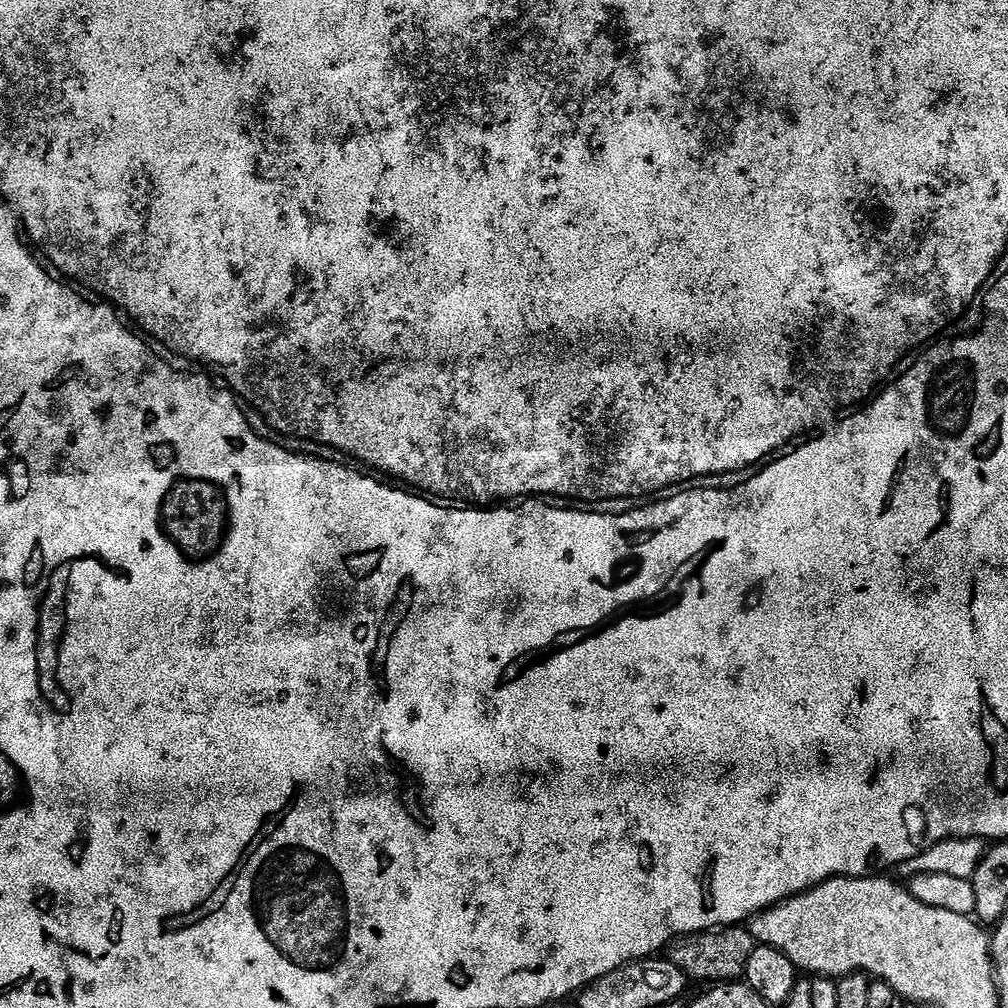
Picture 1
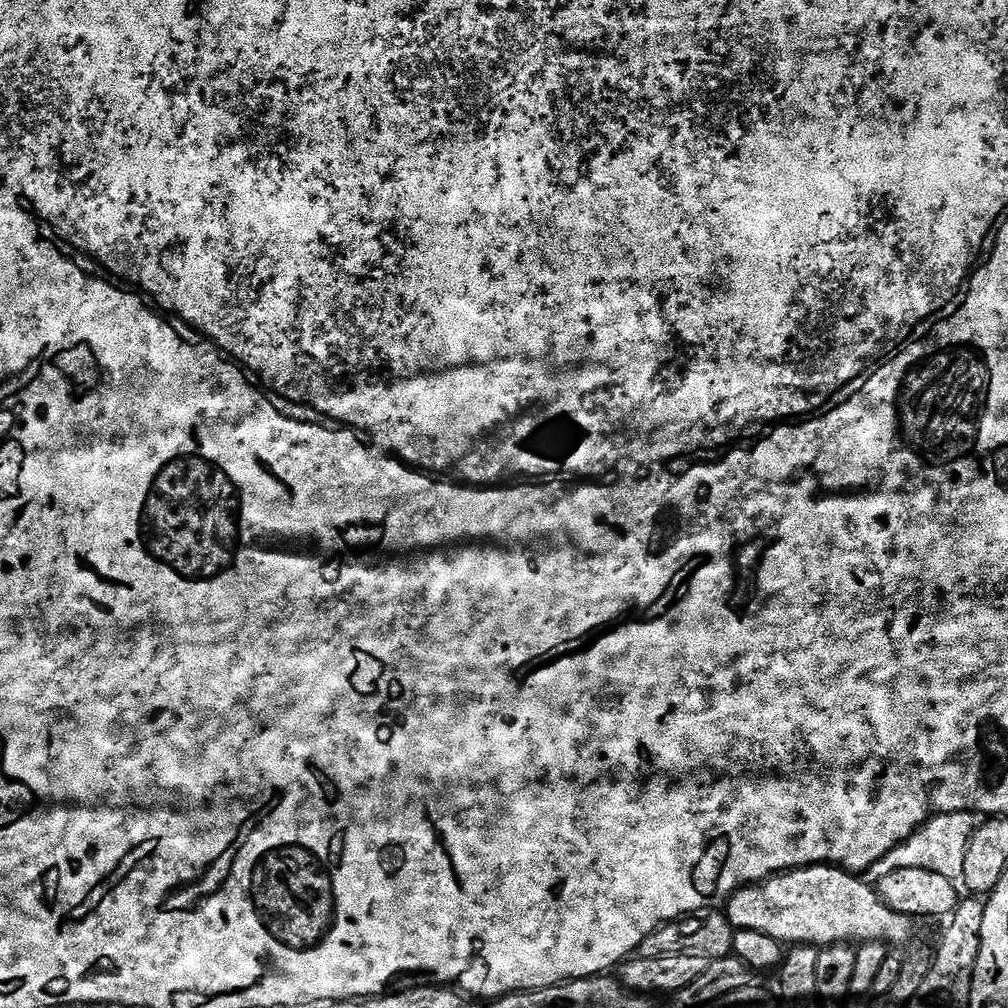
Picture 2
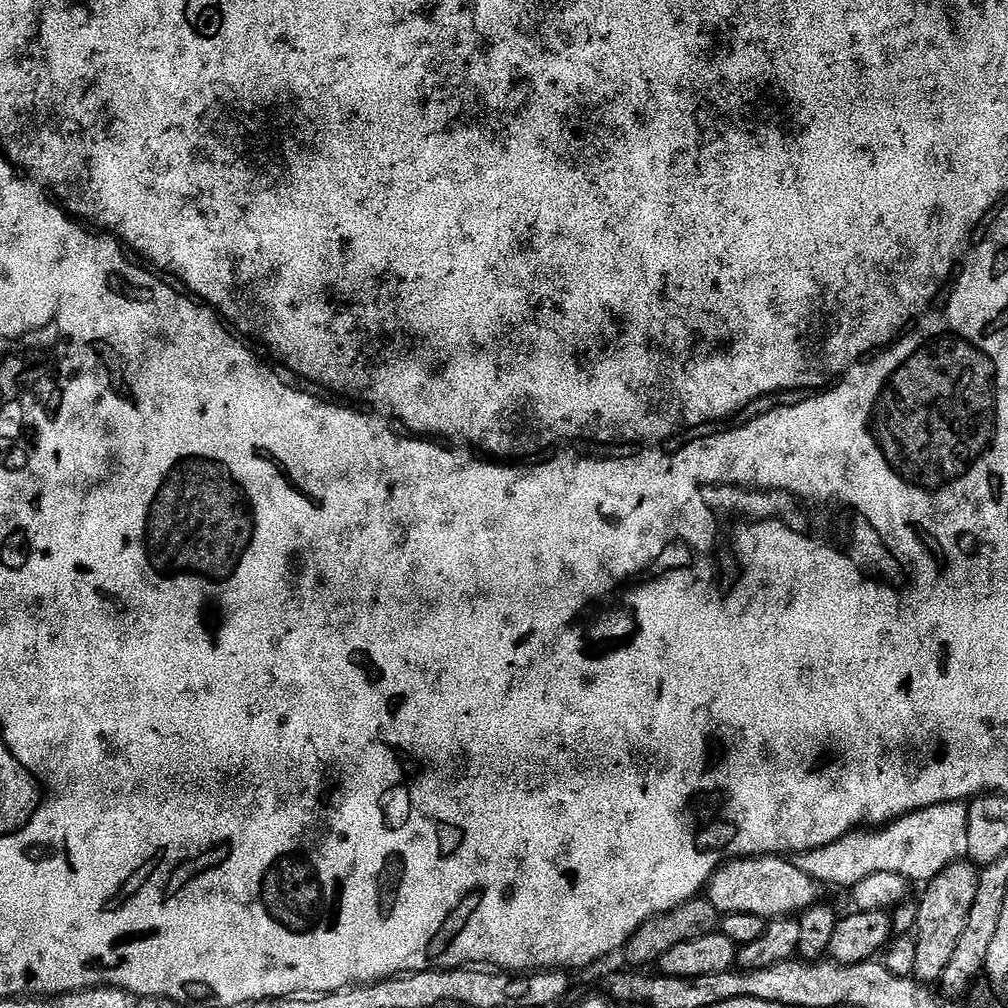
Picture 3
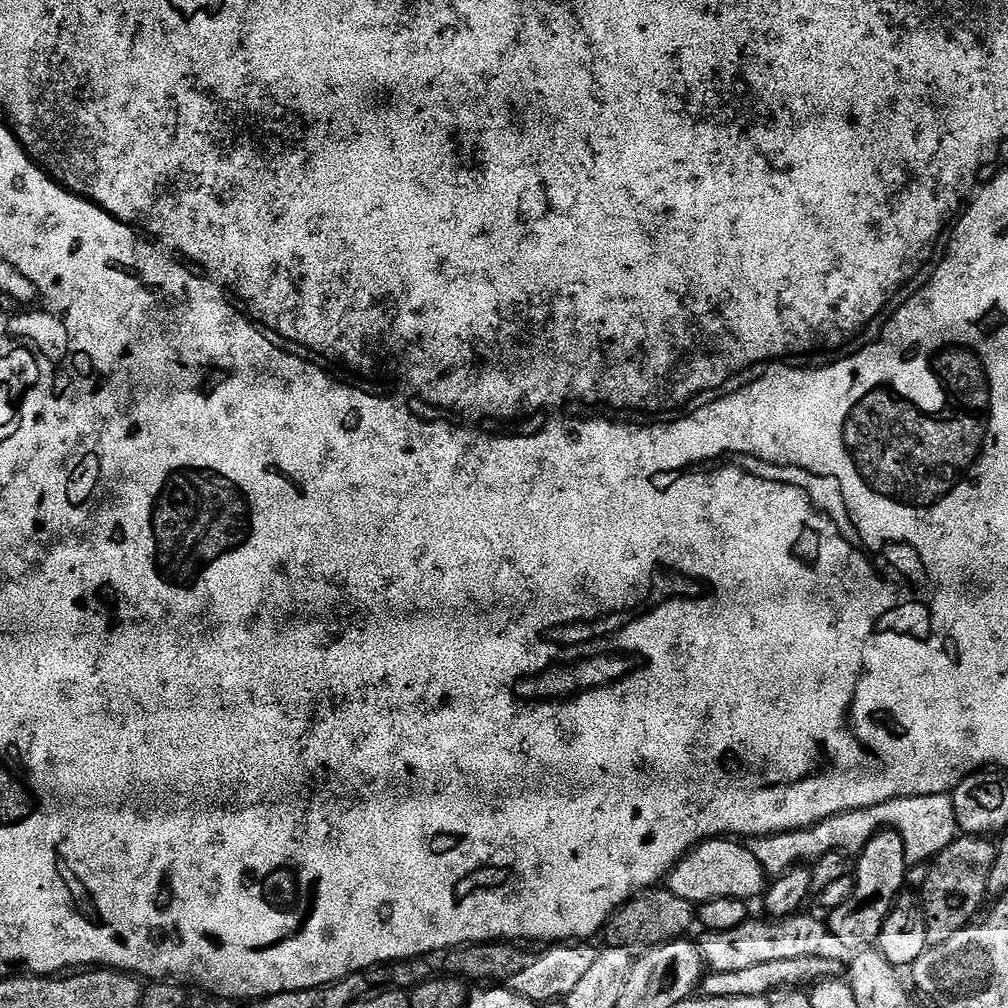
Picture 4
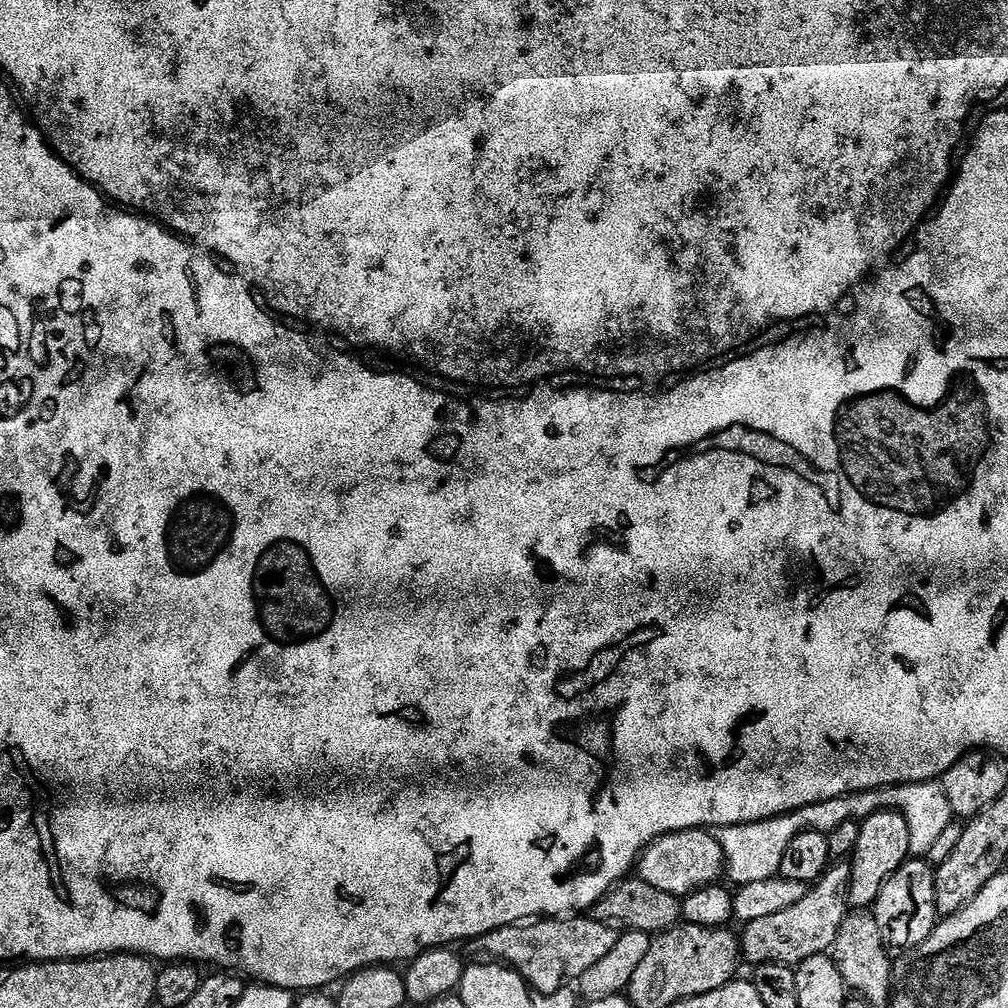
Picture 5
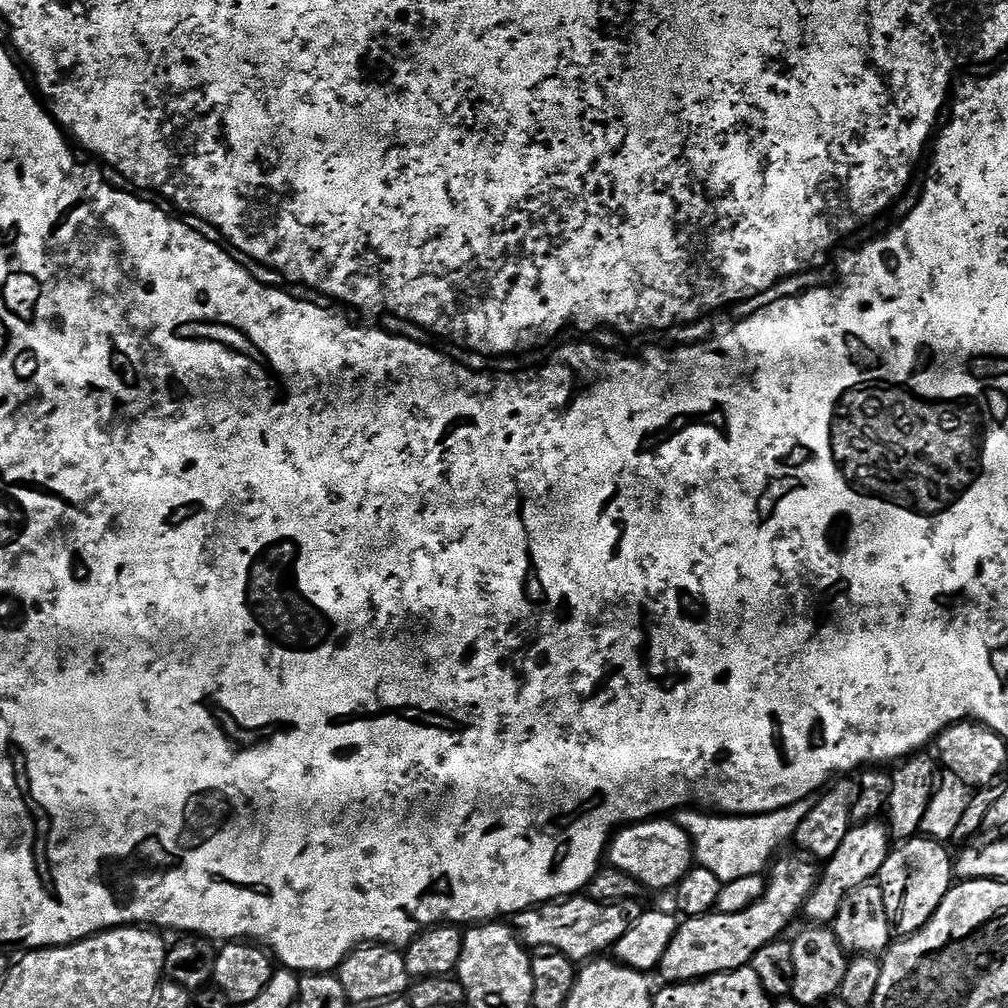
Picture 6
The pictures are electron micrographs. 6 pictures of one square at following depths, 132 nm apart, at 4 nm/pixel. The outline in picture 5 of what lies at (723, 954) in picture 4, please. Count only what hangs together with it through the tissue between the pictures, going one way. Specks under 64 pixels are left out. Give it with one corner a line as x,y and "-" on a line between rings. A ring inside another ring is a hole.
836,862
828,871
809,887
802,902
786,906
778,914
758,918
755,922
744,924
739,933
740,951
743,959
757,964
800,964
806,958
814,958
831,953
836,947
838,930
850,911
850,884
852,865
848,862

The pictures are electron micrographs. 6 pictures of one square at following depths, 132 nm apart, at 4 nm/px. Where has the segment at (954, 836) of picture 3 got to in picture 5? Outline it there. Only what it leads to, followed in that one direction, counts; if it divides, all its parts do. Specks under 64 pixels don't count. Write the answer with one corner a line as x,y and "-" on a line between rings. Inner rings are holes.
934,780
894,784
890,788
871,788
865,792
851,792
842,798
830,798
826,802
818,802
787,812
785,816
719,829
718,839
724,847
727,879
732,879
731,883
736,886
750,882
766,882
766,878
780,875
782,857
790,847
790,842
798,838
798,834
810,831
830,833
838,826
842,826
842,822
851,820
862,822
874,814
889,810
899,811
906,818
910,826
910,853
916,858
927,857
930,846
934,846
936,839
946,831
946,826
954,823
950,798
943,783

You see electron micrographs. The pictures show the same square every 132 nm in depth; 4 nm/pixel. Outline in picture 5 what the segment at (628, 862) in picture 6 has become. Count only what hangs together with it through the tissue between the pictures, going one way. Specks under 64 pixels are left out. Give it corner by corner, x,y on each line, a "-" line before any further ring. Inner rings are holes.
702,828
671,832
658,838
645,848
638,861
639,879
650,882
650,886
658,890
666,890
666,894
681,898
690,895
694,890
705,888
708,884
717,883
725,872
724,847
711,831

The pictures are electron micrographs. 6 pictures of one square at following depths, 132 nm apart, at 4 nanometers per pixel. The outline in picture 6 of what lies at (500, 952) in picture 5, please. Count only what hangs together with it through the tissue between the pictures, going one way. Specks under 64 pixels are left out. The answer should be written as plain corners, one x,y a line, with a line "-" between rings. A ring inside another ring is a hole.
577,894
567,898
553,900
547,904
535,904
533,908
527,908
516,913
511,917
510,924
520,943
529,950
551,950
561,952
566,958
570,958
573,962
591,962
597,958
603,957
607,950
615,949
618,938
622,938
622,934
626,934
626,930
630,930
630,926
634,926
634,922
640,917
642,911
641,905
638,906
636,900
623,900
617,904
604,904
602,902
594,902
586,894

